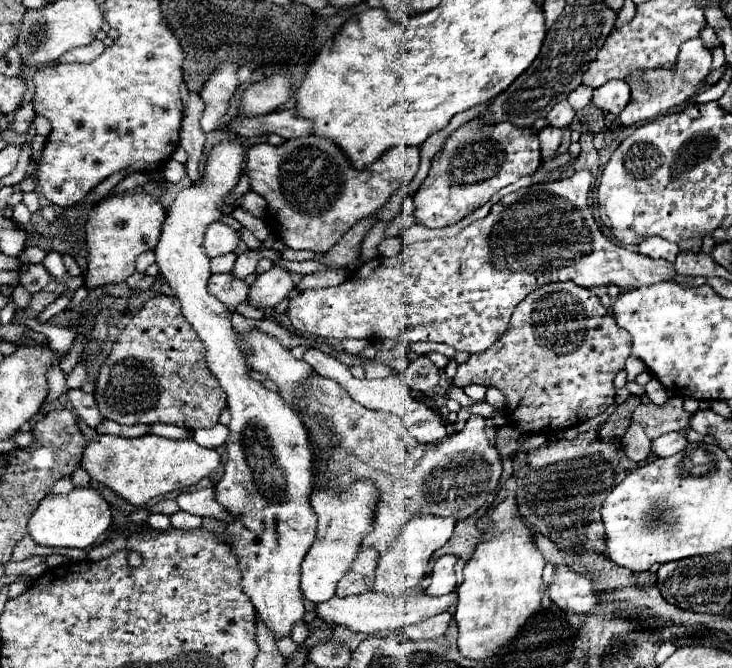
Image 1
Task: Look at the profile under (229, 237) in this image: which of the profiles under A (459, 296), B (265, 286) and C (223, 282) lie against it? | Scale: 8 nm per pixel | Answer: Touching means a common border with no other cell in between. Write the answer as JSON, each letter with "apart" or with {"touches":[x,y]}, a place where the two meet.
{"A":"apart","B":"apart","C":"apart"}

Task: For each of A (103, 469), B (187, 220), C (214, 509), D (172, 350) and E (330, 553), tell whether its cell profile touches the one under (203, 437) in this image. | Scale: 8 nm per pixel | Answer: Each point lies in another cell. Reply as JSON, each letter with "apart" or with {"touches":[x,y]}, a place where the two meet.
{"A":{"touches":[202,446]},"B":{"touches":[227,436]},"C":"apart","D":{"touches":[206,427]},"E":"apart"}

